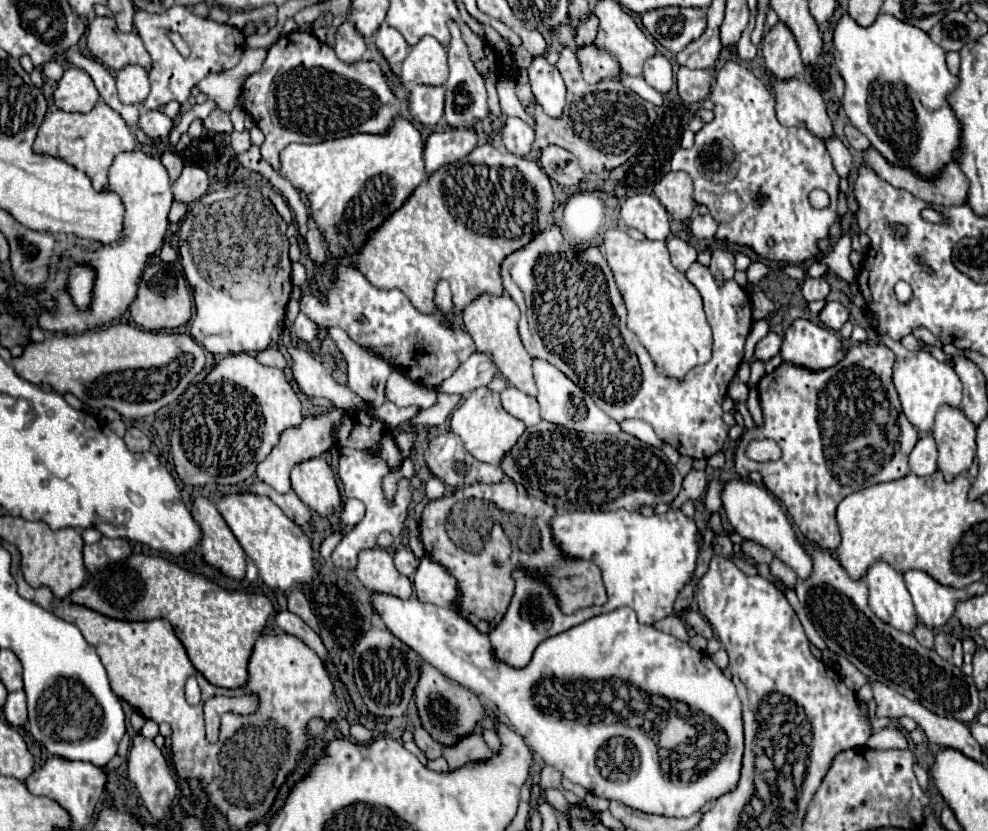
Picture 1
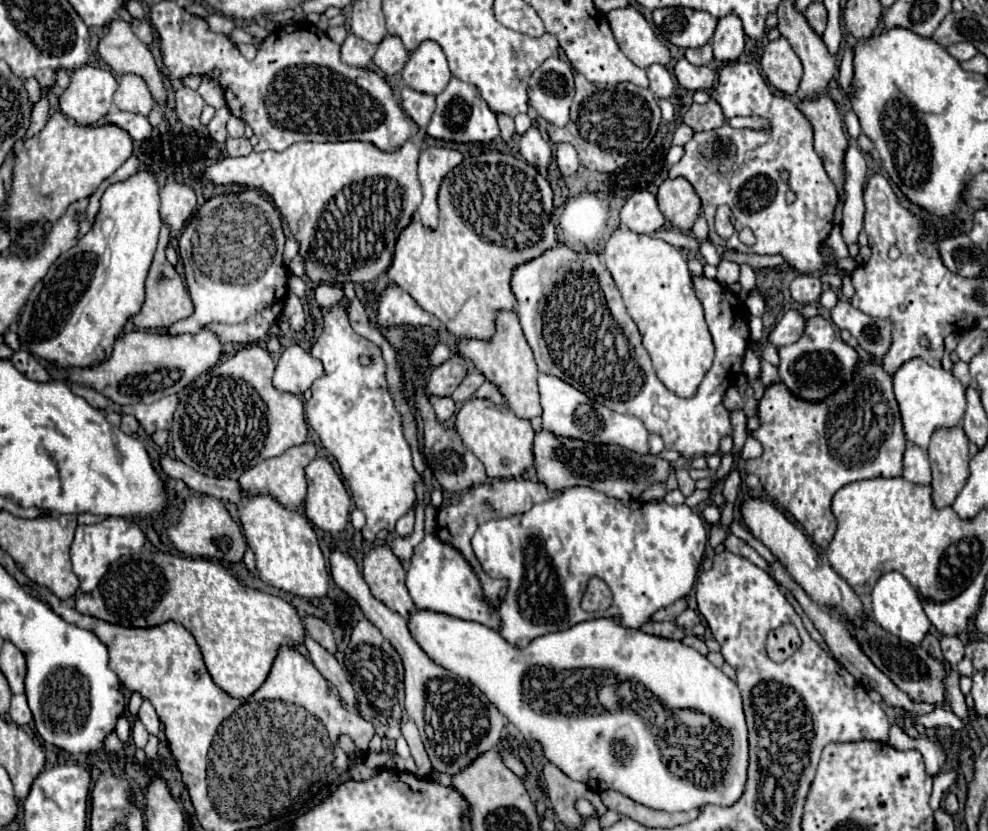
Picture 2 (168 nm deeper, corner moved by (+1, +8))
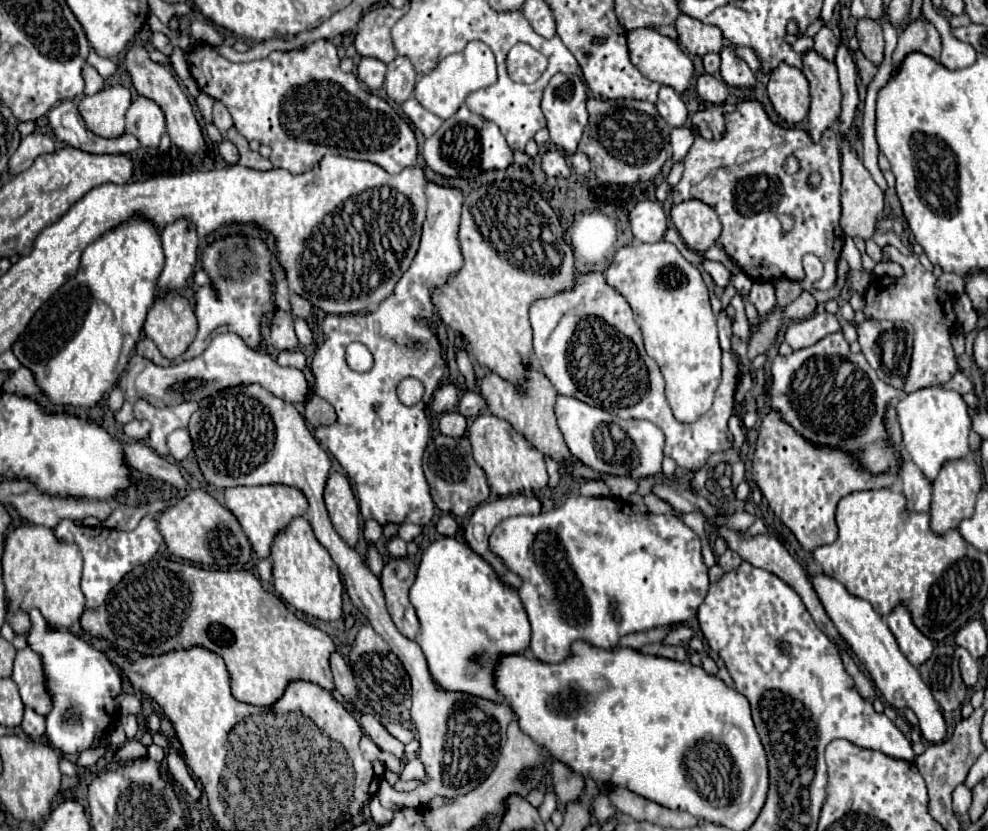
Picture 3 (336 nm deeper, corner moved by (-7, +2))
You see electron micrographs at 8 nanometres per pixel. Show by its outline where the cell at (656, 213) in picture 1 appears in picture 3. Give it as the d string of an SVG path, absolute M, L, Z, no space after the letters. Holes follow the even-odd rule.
M644 200L634 206L630 212L630 230L640 242L658 242L662 240L668 228L668 220L660 202Z

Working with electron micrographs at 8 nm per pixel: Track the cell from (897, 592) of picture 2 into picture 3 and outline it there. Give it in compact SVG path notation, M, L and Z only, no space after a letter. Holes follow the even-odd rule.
M900 602L886 616L886 624L888 624L890 632L896 636L896 642L900 646L900 650L904 652L904 656L914 666L920 666L930 658L930 654L934 650L934 642L916 628L906 602Z

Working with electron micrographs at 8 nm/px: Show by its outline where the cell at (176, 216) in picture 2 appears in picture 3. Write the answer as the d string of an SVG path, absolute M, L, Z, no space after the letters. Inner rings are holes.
M178 218L162 230L162 248L166 256L164 270L158 278L162 290L180 290L194 272L198 234L190 218Z

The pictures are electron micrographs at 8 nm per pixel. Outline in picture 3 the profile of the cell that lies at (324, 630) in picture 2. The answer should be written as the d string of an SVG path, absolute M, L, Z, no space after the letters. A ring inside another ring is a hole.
M332 652L332 656L330 656L330 668L332 668L332 676L334 676L336 690L344 698L348 698L348 694L352 694L352 698L360 698L360 702L362 702L362 696L360 696L358 686L354 682L352 670L348 668L348 664L344 662L344 658L342 658L340 652Z

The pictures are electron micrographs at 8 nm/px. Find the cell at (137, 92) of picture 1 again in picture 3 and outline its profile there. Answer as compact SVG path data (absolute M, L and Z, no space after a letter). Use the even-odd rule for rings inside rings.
M146 96L134 98L126 112L126 132L134 134L144 146L152 148L158 146L164 130L166 122L160 106Z

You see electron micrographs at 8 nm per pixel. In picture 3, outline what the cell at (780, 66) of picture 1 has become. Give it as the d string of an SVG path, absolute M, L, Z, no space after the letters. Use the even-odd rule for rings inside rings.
M780 62L778 68L772 70L768 80L768 96L780 118L786 122L800 122L808 114L810 96L808 96L808 80L802 70Z

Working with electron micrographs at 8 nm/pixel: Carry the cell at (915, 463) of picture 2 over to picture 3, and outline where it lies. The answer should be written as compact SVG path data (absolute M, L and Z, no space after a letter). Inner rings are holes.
M912 460L904 462L904 466L900 470L900 480L904 484L904 496L908 500L908 510L910 512L928 512L934 486Z

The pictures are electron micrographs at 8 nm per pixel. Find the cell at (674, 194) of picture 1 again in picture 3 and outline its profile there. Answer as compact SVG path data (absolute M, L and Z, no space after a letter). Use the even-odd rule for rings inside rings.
M702 200L674 204L670 218L678 228L684 244L694 252L708 250L718 240L722 230L716 212Z

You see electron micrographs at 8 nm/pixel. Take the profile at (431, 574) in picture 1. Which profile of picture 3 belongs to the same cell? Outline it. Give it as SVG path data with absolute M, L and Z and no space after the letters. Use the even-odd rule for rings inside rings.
M440 538L424 552L410 588L410 602L422 624L418 644L428 658L432 678L444 690L462 690L498 700L492 670L500 654L524 652L530 642L530 622L516 590L504 586L492 566L456 538Z

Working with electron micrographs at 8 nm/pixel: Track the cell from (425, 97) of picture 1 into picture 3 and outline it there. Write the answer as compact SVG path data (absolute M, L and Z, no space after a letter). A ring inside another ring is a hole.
M408 98L404 104L402 104L402 110L404 114L414 122L414 126L426 136L430 138L442 124L442 118L438 118L436 114L428 112L424 106L420 106L420 102L416 102L416 98Z

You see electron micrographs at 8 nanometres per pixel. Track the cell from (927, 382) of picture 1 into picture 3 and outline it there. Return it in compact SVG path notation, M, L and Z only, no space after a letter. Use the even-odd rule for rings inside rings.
M926 386L916 392L904 394L896 402L898 422L902 428L902 446L910 454L912 462L920 466L926 478L934 480L946 460L964 458L968 454L968 434L972 428L972 420L968 414L968 406L956 390L948 390L944 386Z

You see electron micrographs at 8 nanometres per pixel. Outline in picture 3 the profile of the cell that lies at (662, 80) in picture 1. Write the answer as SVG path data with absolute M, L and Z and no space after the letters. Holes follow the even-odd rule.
M660 86L658 92L658 112L662 114L662 118L670 124L670 126L682 126L686 122L686 106L680 98L680 94L676 90L672 90L670 86Z

